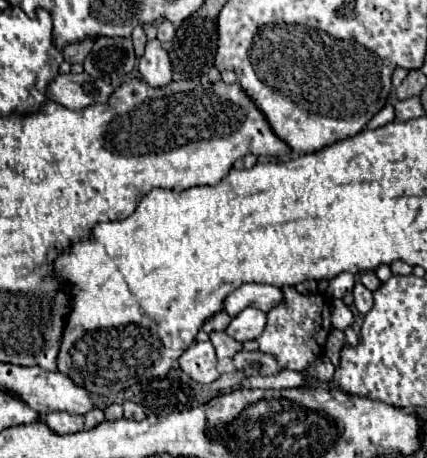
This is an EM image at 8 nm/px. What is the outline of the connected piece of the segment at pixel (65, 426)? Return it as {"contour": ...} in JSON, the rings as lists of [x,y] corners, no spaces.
{"contour":[[[51,412],[45,416],[47,426],[57,434],[71,434],[83,430],[83,416],[81,414],[67,414],[67,412]]]}

